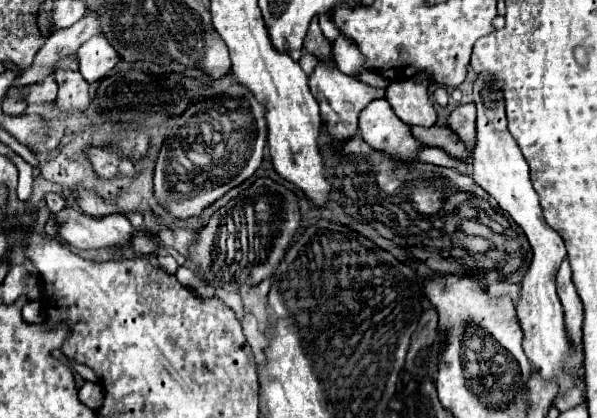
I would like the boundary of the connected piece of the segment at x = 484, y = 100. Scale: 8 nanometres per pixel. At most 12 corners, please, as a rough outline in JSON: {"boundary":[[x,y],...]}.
{"boundary":[[478,74],[474,180],[524,230],[518,322],[558,388],[570,340],[556,294],[566,258],[506,126],[502,80]]}

